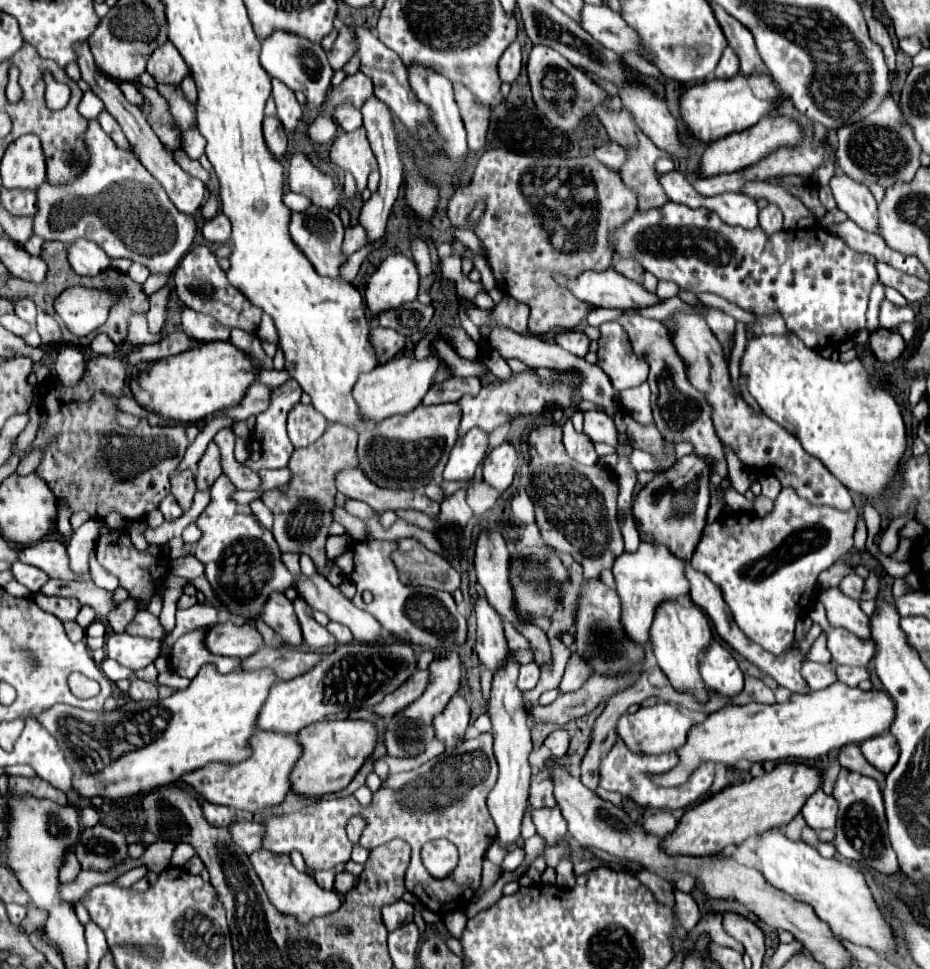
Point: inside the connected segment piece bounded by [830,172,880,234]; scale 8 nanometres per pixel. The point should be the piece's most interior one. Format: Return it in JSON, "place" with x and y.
{"place":[854,198]}

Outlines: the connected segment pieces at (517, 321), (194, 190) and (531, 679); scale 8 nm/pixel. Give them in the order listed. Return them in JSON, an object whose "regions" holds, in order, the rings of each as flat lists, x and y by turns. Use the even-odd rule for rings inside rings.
{"regions":[[[502,296,500,304,492,310,500,328,512,328,514,332,526,332,528,324,528,306,516,302,512,296]],[[84,44,84,48,80,48,80,60,76,60,76,64,78,64,78,68,80,68,82,78,88,82,90,90,106,104,106,110,114,116,114,120,116,120,116,122,120,124,120,128,124,130,126,138,134,144,138,160,140,160,140,162,146,166,146,170,162,184,162,188,166,190,166,194,168,194,168,198,174,202,174,206,176,206,180,212,184,212,184,214,194,214,194,212,202,206,202,200,204,200,204,184,202,184,200,180,192,178,190,174,186,174,186,172,176,164,176,160,174,160,168,152,164,152,162,142,158,140,158,136,154,134,154,130,152,130,150,124,146,122,144,114,142,114,136,106,132,106,130,102,126,102,126,98,122,96,118,84,112,82,112,78,104,76,104,74,96,68,94,58,92,58,92,52,90,52,90,48,88,48,86,44]],[[532,662,532,664,526,664,526,666,520,666,520,676,518,676,518,688,524,692,524,690,532,690,536,686,540,678,540,668]]]}

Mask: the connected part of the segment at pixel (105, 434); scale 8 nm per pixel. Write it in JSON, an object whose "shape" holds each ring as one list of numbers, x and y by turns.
{"shape":[[120,356,92,358,78,386,64,388,52,380,46,382,42,406,48,422,38,430,34,440,36,446,44,448,44,460,36,474,48,482,58,498,68,500,72,512,88,510,92,518,102,520,108,512,116,510,126,520,140,520,160,504,164,518,176,520,182,508,168,492,170,474,188,448,186,428,150,426,142,420,136,428,128,430,114,420,110,396,122,394,128,380,126,366,126,358]]}

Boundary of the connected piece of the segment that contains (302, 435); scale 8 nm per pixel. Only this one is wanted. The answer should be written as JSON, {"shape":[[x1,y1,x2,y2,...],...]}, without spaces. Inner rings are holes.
{"shape":[[298,402,288,412,288,436,294,444,294,448,304,448,318,440,326,430,326,420,312,408,312,404]]}

